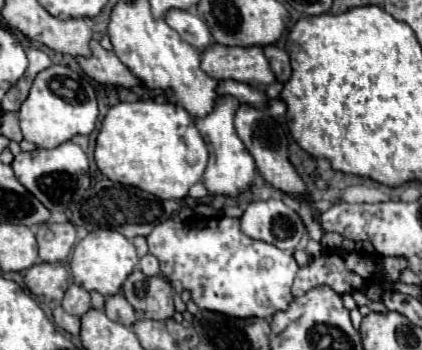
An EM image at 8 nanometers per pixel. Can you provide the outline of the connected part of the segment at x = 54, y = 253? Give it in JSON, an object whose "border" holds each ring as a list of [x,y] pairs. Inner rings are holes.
{"border":[[[41,223],[35,229],[37,245],[39,245],[39,259],[47,263],[65,261],[77,241],[77,231],[73,223]]]}

